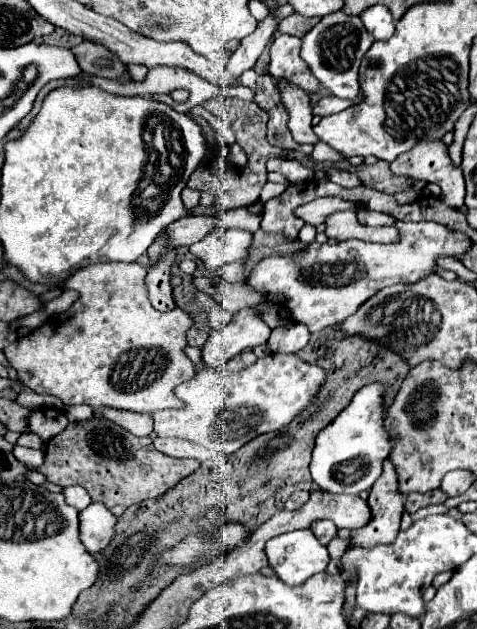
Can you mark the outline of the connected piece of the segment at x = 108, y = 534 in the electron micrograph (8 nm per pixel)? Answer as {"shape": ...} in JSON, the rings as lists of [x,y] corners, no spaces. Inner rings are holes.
{"shape":[[[90,503],[86,509],[80,511],[80,539],[86,551],[98,553],[102,551],[114,535],[116,517],[102,505]]]}

